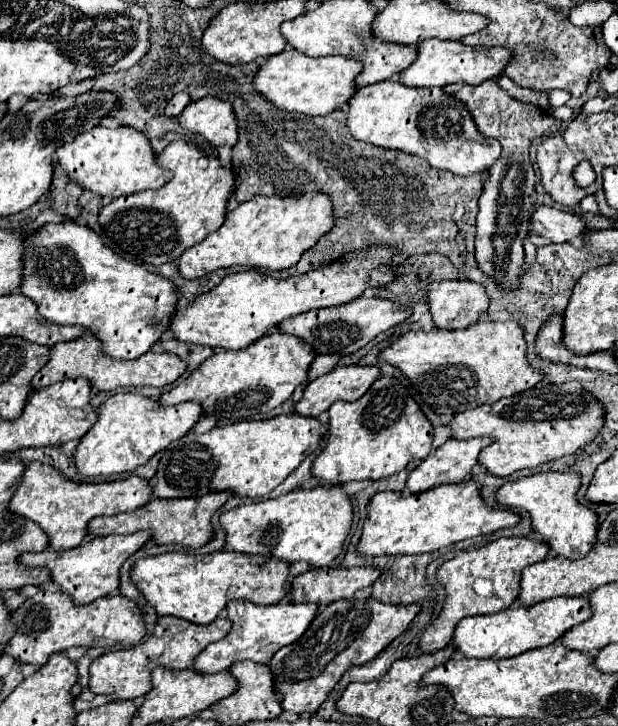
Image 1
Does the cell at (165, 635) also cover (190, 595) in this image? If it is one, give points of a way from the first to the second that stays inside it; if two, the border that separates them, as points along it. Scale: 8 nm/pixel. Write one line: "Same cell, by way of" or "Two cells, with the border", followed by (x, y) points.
Two cells, with the border (159, 617), (167, 615), (176, 616), (176, 618), (181, 618), (182, 620), (194, 622), (194, 624), (204, 626)

